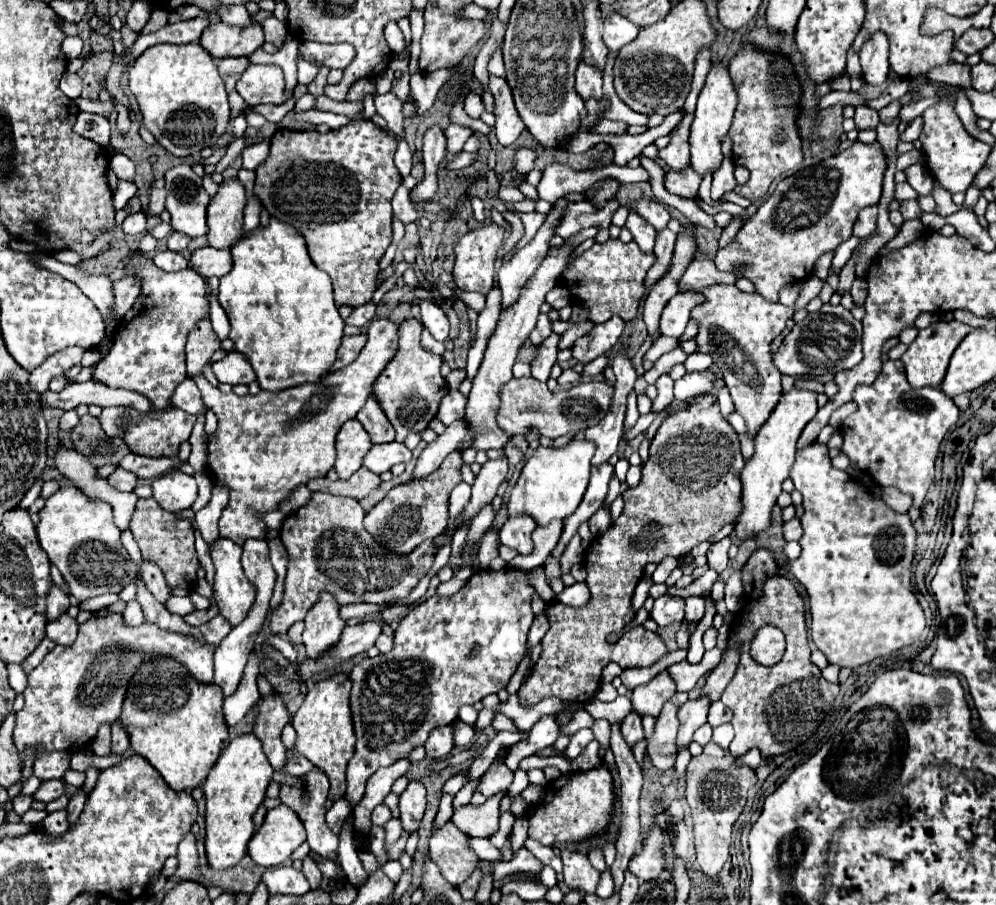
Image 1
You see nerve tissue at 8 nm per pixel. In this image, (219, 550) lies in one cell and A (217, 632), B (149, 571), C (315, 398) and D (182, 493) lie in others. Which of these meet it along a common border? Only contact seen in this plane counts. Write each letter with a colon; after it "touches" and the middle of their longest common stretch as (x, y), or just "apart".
A: touches (227, 619)
B: apart
C: touches (231, 540)
D: apart

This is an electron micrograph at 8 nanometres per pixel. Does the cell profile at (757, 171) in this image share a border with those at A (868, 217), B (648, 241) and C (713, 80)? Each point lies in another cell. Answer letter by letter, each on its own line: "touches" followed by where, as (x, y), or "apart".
A: apart
B: apart
C: touches (736, 99)

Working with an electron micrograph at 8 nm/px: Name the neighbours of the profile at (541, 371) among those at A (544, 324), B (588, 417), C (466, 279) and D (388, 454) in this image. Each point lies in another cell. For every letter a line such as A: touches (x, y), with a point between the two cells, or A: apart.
A: touches (545, 339)
B: touches (538, 379)
C: apart
D: apart

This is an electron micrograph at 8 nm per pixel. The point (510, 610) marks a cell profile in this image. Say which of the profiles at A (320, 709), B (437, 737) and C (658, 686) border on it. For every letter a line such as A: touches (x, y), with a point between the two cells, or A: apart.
A: touches (352, 730)
B: touches (433, 728)
C: apart

